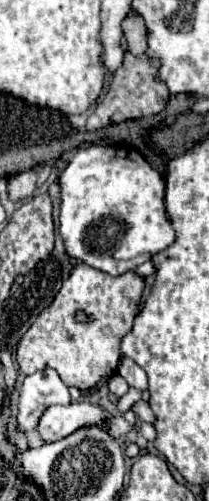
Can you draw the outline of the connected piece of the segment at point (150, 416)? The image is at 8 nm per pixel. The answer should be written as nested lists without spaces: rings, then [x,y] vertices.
[[[138,400],[138,402],[132,406],[132,412],[134,412],[142,422],[154,422],[154,420],[156,420],[156,418],[154,418],[154,412],[150,410],[148,402],[144,402],[144,400]]]

